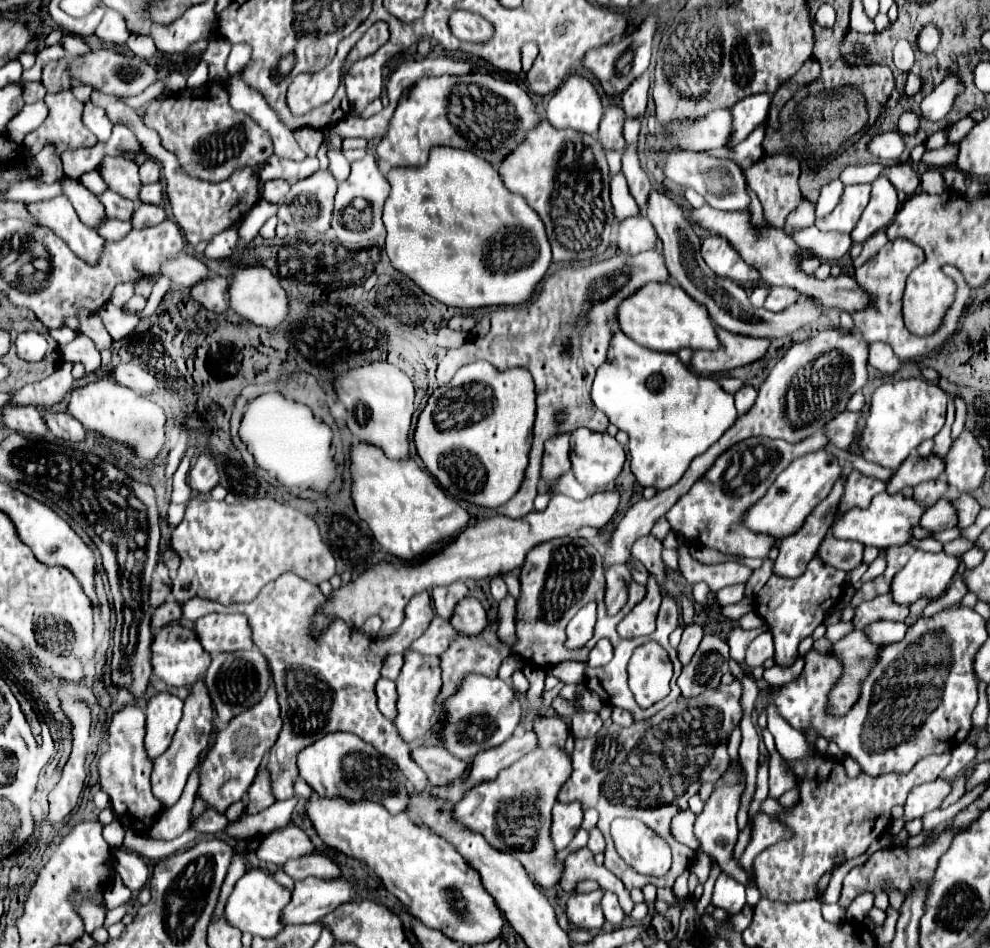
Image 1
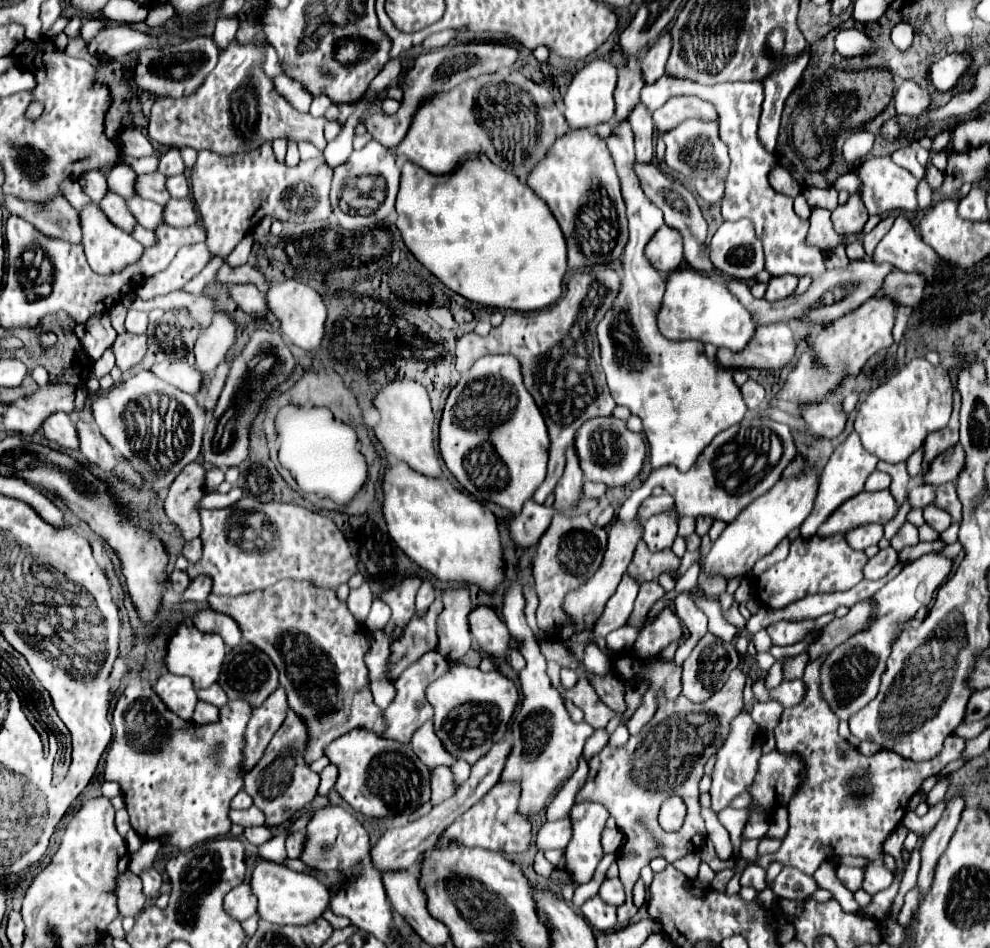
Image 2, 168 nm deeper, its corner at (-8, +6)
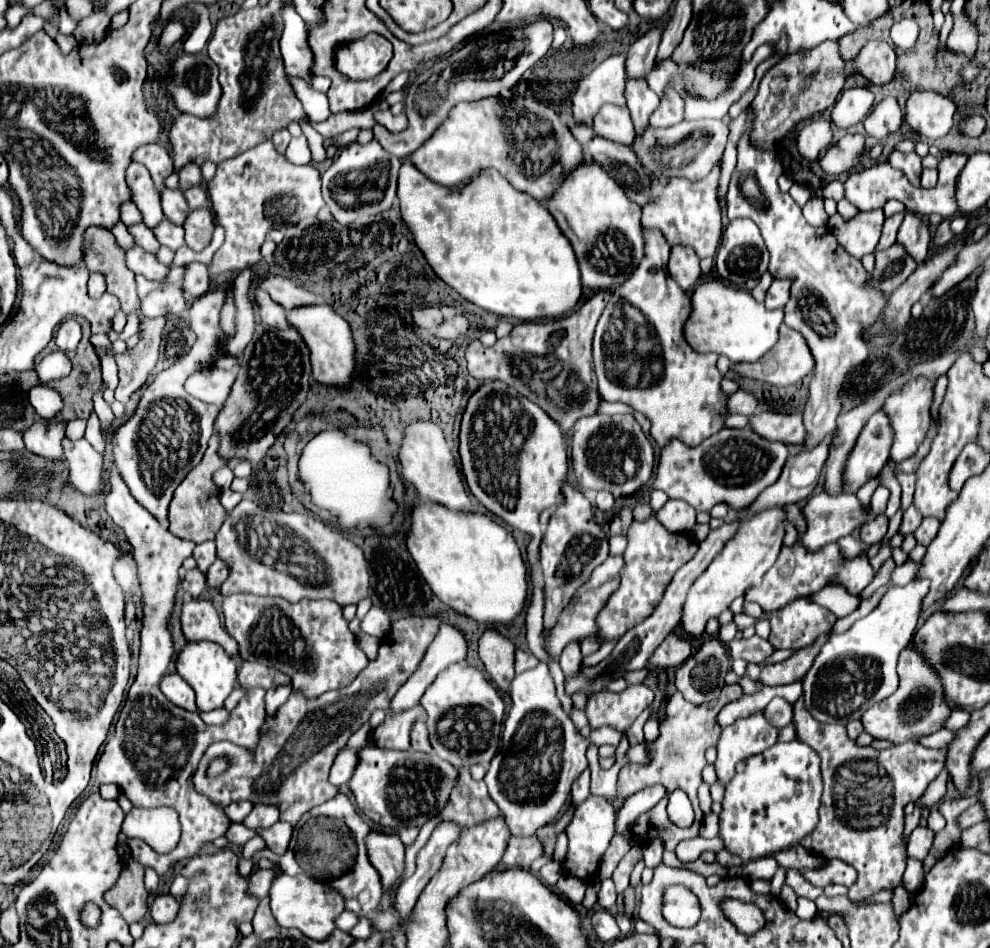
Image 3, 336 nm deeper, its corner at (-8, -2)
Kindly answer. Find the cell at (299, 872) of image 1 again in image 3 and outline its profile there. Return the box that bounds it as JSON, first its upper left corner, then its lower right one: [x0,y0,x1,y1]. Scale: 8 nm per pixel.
[255,821,293,855]

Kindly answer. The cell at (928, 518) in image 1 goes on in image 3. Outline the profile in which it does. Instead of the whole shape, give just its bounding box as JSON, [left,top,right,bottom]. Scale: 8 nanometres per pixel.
[913,517,941,545]

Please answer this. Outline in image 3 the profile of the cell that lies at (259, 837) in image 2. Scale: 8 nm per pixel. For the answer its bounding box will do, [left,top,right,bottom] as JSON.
[225,823,255,847]

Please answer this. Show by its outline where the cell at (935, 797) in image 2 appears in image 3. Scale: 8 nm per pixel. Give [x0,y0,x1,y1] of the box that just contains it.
[927,809,945,833]

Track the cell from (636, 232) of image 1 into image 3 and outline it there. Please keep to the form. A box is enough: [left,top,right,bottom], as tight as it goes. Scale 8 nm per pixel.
[669,245,701,291]

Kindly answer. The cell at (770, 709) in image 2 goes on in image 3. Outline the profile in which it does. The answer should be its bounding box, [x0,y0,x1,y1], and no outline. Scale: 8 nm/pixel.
[765,697,793,729]

